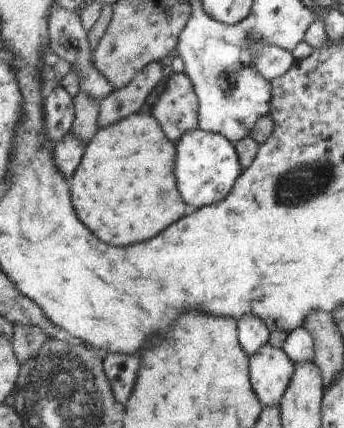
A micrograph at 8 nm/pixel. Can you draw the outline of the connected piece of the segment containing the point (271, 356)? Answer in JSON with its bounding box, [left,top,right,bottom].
[249,342,294,407]

